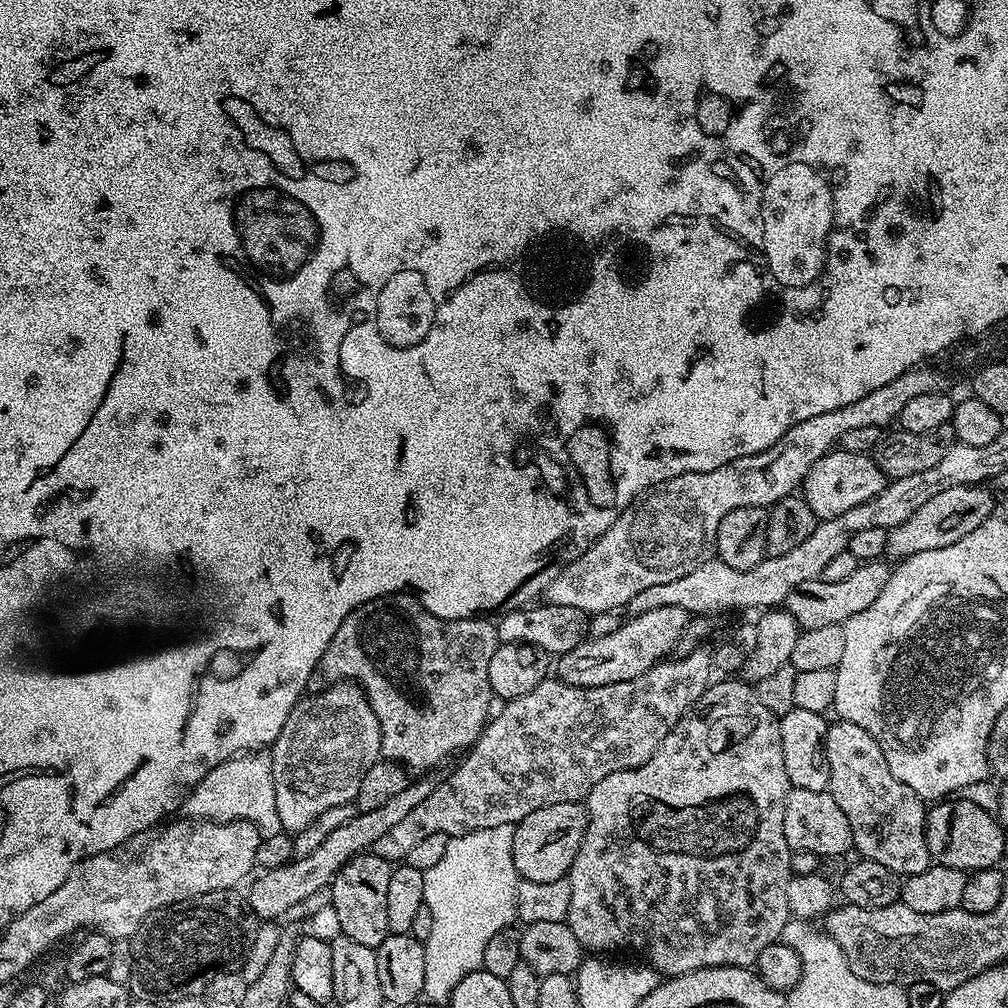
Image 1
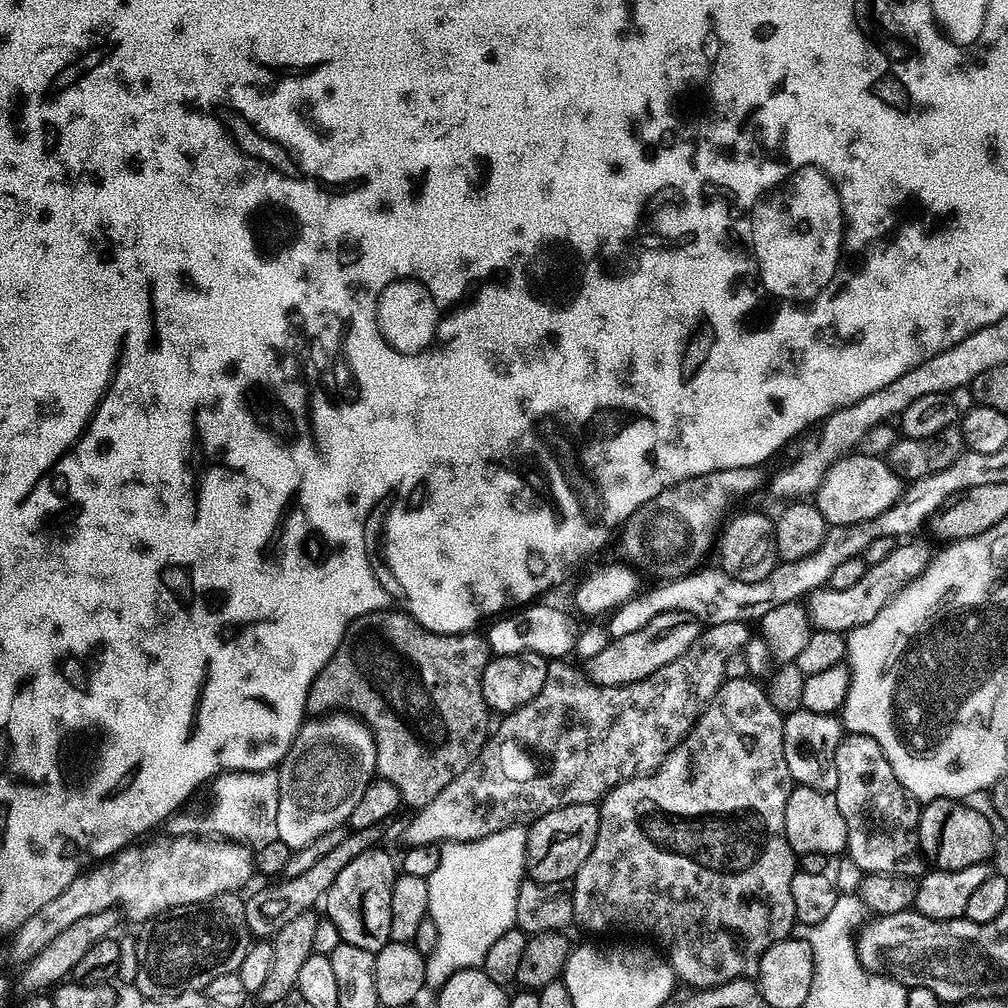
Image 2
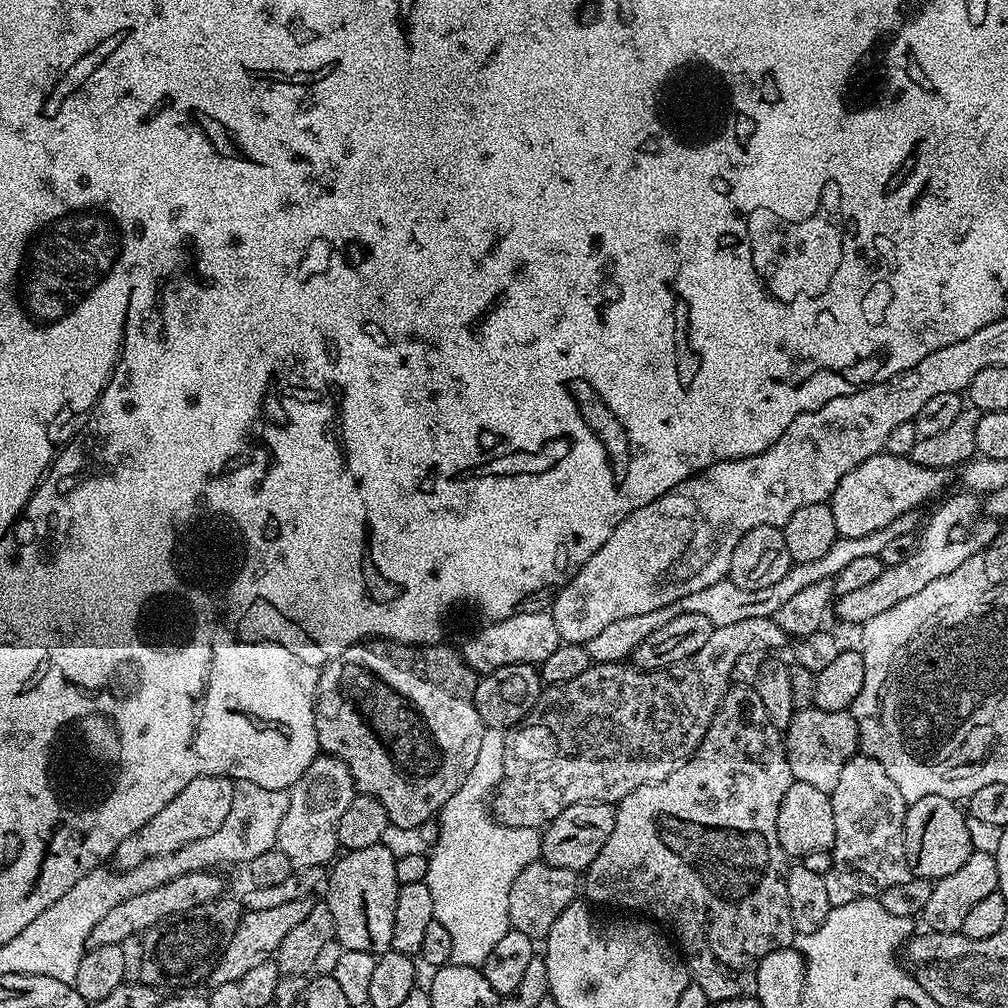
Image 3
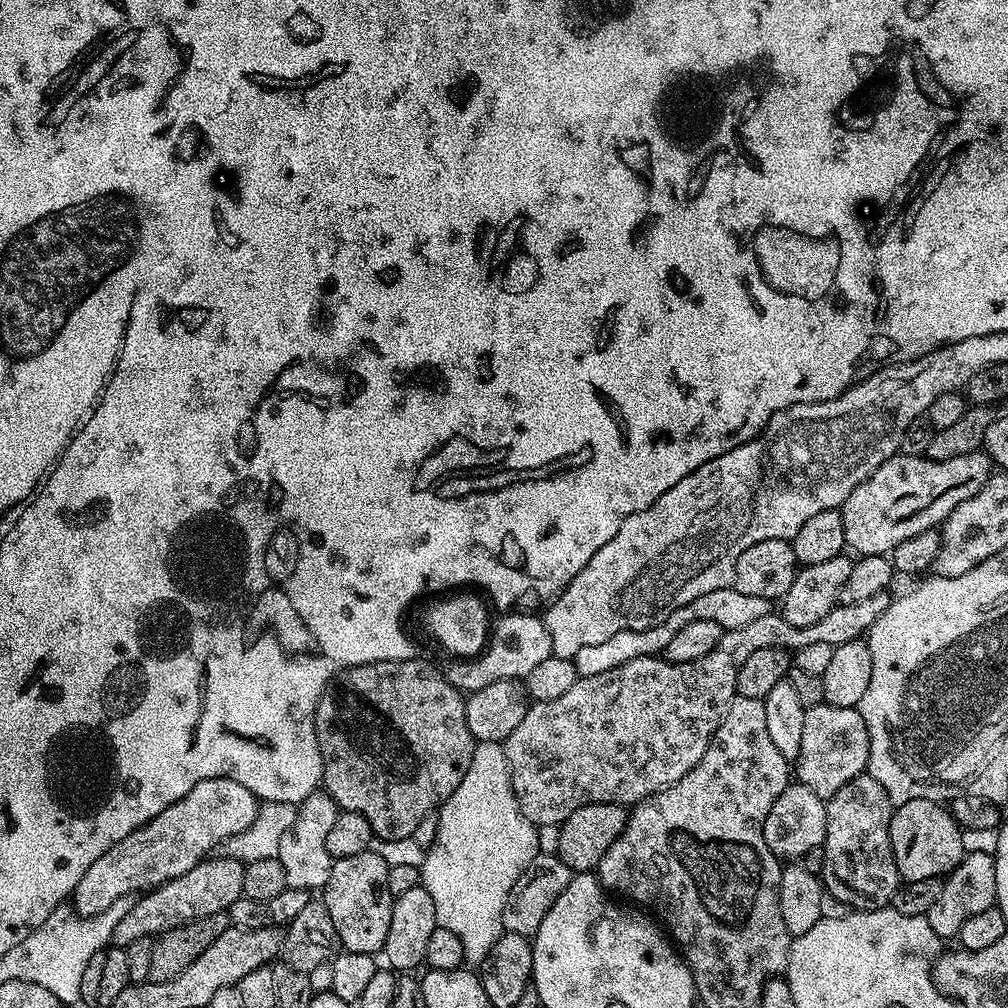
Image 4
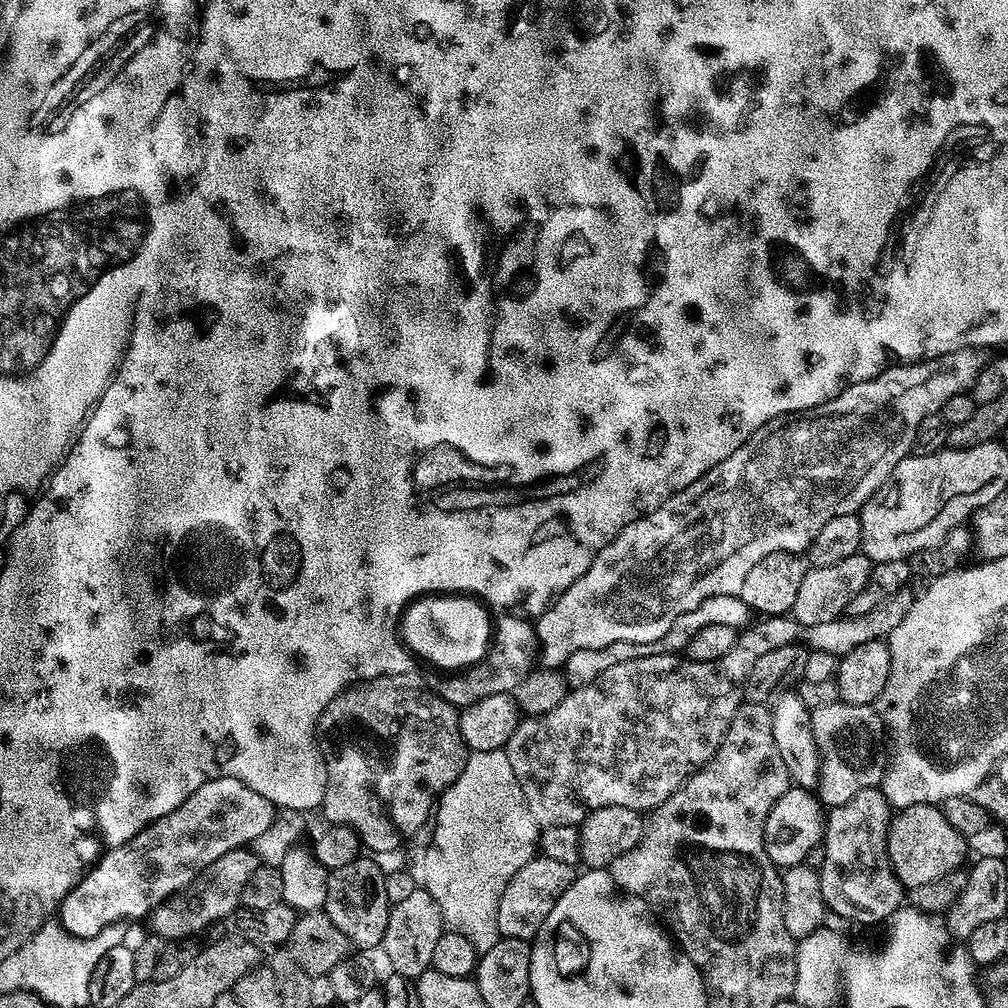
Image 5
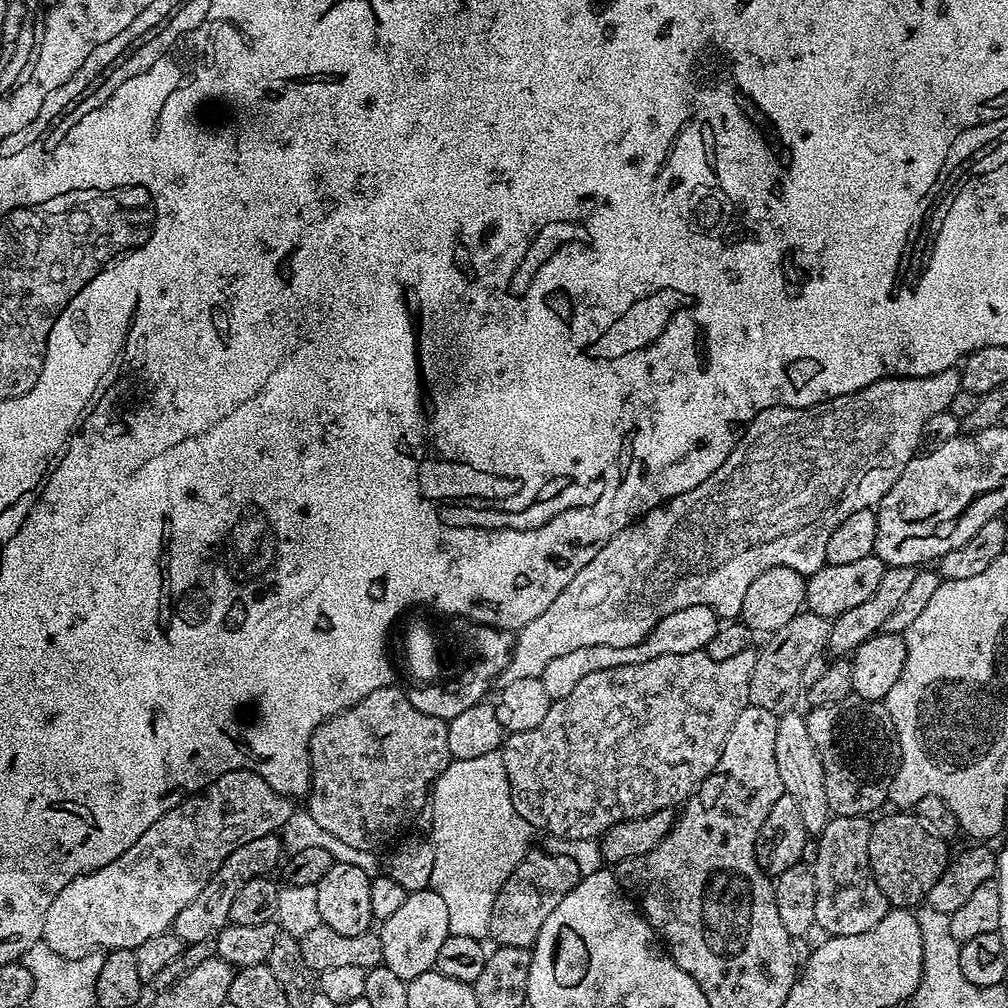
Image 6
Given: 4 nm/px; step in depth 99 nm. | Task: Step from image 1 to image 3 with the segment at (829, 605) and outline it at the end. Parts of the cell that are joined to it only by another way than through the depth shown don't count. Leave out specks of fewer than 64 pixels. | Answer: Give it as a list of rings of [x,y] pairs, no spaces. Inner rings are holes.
[[[964,495],[968,496],[952,496],[945,504],[937,506],[936,513],[929,518],[928,525],[924,528],[924,533],[923,528],[919,533],[916,549],[908,555],[906,562],[898,562],[898,566],[887,566],[882,574],[878,574],[878,578],[874,578],[874,582],[853,590],[850,594],[836,596],[834,616],[836,612],[838,619],[862,626],[870,618],[878,618],[878,614],[890,610],[890,606],[898,606],[898,602],[911,598],[913,594],[918,594],[918,590],[930,586],[934,578],[942,578],[942,574],[958,570],[958,566],[962,566],[966,558],[981,552],[996,535],[998,528],[997,525],[992,525],[995,523],[991,519],[980,520],[981,513],[978,511],[975,495]]]

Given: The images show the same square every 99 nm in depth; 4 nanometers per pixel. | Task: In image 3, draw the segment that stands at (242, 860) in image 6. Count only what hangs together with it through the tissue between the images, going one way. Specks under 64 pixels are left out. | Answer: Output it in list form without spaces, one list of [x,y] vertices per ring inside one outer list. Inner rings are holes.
[[[205,870],[199,872],[187,872],[171,879],[162,886],[155,887],[143,894],[132,895],[125,902],[120,902],[109,910],[104,917],[94,926],[90,932],[88,943],[91,947],[98,945],[120,944],[128,937],[142,934],[161,921],[177,916],[185,915],[199,905],[215,900],[223,893],[221,880],[214,872]]]

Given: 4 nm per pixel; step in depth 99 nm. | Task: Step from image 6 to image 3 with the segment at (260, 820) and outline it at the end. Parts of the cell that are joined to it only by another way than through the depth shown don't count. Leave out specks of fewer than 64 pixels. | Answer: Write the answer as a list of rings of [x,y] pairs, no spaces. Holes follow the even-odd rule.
[[[227,776],[194,778],[194,782],[189,782],[186,790],[166,802],[166,806],[162,806],[162,810],[158,810],[158,814],[154,814],[154,818],[150,818],[150,822],[142,826],[142,830],[130,834],[130,838],[126,838],[122,846],[118,846],[115,863],[120,863],[124,870],[137,868],[142,862],[146,862],[146,858],[161,856],[164,852],[176,852],[187,844],[214,834],[230,811],[233,787],[233,781]]]

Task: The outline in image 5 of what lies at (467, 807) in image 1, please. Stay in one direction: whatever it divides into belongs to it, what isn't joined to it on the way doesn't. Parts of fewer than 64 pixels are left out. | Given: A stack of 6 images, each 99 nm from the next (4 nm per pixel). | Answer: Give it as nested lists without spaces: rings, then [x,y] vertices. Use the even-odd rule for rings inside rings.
[[[911,587],[900,588],[893,596],[886,598],[886,602],[882,602],[882,606],[876,606],[874,610],[870,610],[867,614],[862,616],[849,616],[845,614],[838,617],[834,622],[822,622],[818,626],[810,626],[809,628],[803,629],[803,632],[799,622],[792,619],[791,615],[767,616],[757,619],[757,624],[755,622],[749,623],[737,635],[730,654],[726,654],[714,662],[698,662],[684,654],[663,652],[662,654],[654,654],[653,656],[630,658],[630,662],[618,662],[618,666],[610,666],[610,670],[602,670],[602,674],[598,674],[598,678],[594,678],[594,682],[590,682],[581,688],[571,689],[562,698],[562,702],[558,702],[558,706],[554,706],[554,710],[550,710],[541,716],[530,716],[521,719],[514,730],[514,734],[510,734],[506,751],[510,758],[510,766],[514,766],[514,774],[522,786],[522,794],[526,798],[526,806],[530,810],[530,814],[534,814],[536,823],[541,826],[546,824],[550,826],[570,826],[571,824],[579,826],[584,823],[584,819],[588,817],[590,812],[602,810],[606,806],[626,806],[630,810],[641,814],[651,813],[659,804],[666,802],[666,798],[670,798],[670,794],[678,791],[698,769],[704,768],[716,757],[716,751],[719,750],[720,743],[724,741],[726,730],[744,700],[744,679],[750,674],[750,666],[754,666],[754,662],[758,658],[762,658],[762,654],[766,654],[766,650],[778,650],[778,646],[793,644],[801,639],[800,635],[804,635],[802,637],[803,643],[813,652],[826,650],[826,654],[834,654],[838,658],[850,654],[850,650],[862,646],[866,642],[884,640],[891,634],[894,626],[898,626],[898,622],[902,622],[902,618],[906,618],[906,610],[910,610],[914,599],[914,592],[912,591],[913,589]]]

